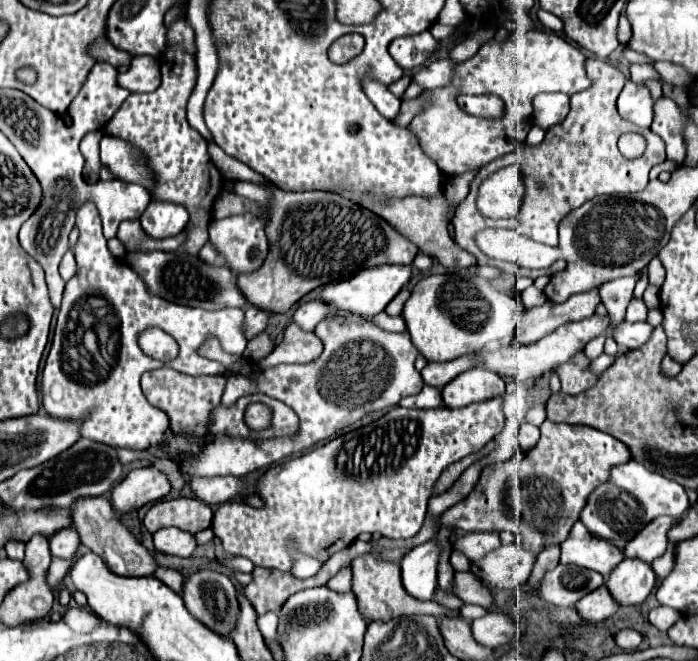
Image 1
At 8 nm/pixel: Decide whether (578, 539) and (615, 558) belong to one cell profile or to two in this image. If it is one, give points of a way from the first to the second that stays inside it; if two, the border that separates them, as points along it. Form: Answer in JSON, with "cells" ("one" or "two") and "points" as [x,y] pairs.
{"cells":"one","points":[[593,549]]}

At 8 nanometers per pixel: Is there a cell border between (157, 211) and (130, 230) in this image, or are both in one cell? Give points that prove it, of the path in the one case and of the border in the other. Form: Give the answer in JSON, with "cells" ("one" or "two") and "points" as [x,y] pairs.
{"cells":"two","points":[[139,219],[140,224],[144,229],[144,232],[146,232],[148,236],[151,236],[155,239],[166,239],[169,237],[174,237],[185,231]]}

